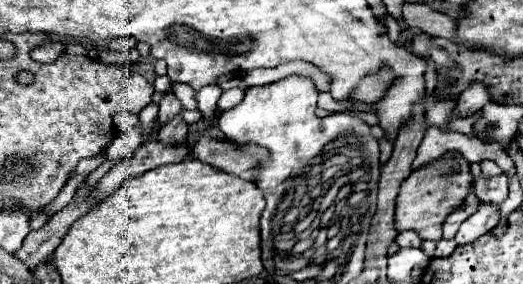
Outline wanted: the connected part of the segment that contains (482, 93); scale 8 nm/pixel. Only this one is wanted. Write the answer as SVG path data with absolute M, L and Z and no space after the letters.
M473 83L457 99L455 117L469 117L469 115L481 111L483 105L489 101L491 101L491 95L489 95L487 87L483 83Z

